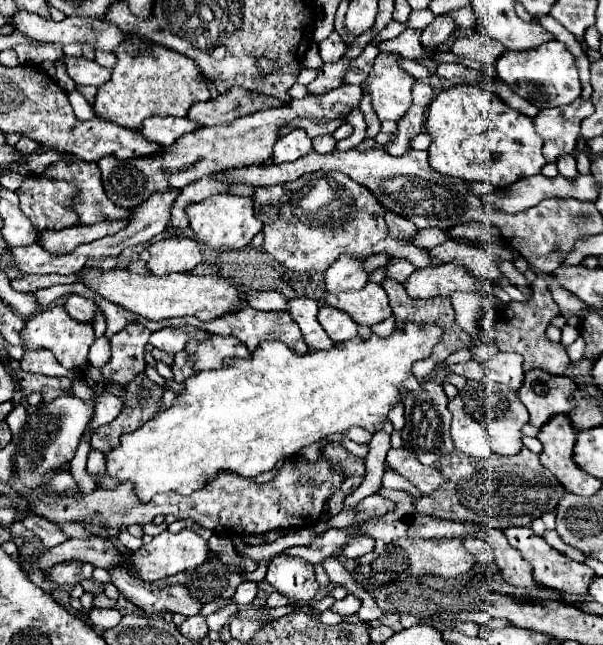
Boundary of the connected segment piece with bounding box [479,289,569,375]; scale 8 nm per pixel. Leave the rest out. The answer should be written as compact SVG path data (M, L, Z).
M537 289L536 292L536 297L525 301L525 303L513 301L513 319L503 317L497 323L497 329L493 329L493 335L489 335L485 331L479 331L479 337L493 343L493 345L497 345L499 351L513 351L513 353L523 355L523 359L525 359L523 369L525 371L529 371L529 369L545 369L547 373L563 375L563 371L569 367L569 357L567 357L565 349L561 347L561 343L551 343L545 337L545 329L547 329L549 321L555 315L559 315L559 307L553 301L552 294L548 289Z

